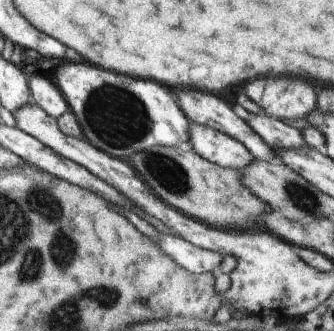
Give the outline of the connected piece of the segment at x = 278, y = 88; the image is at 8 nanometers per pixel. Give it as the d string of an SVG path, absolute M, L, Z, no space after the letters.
M255 78L245 86L245 96L280 121L306 118L316 105L315 90L295 78Z

